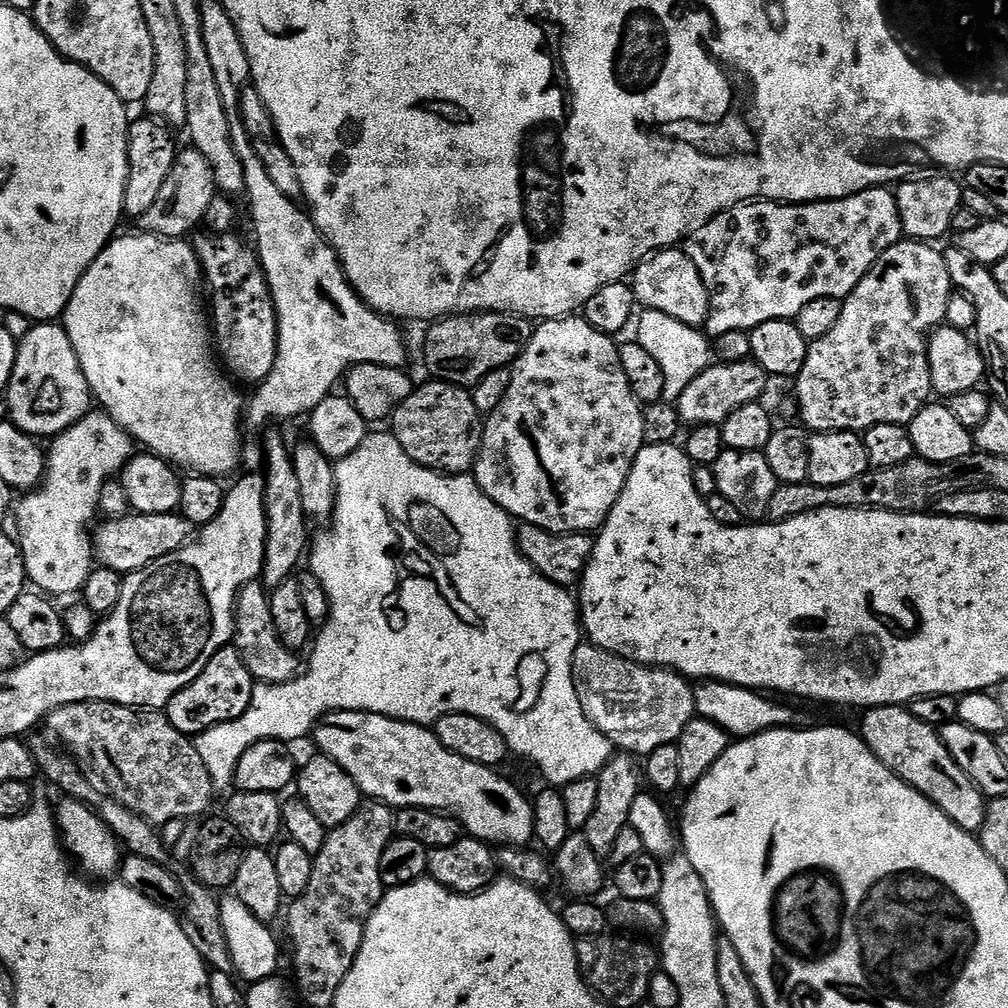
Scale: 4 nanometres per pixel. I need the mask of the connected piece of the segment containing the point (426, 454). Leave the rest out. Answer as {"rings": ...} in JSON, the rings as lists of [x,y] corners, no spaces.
{"rings":[[[438,379],[428,383],[432,384],[413,387],[410,398],[392,413],[390,431],[402,450],[423,468],[450,476],[471,473],[480,453],[482,435],[482,414],[474,406],[472,393],[458,384],[445,384]]]}

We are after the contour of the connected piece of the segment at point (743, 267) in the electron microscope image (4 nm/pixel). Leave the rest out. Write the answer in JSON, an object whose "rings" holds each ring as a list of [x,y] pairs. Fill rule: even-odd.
{"rings":[[[887,187],[868,188],[865,192],[855,192],[852,196],[844,196],[840,200],[817,200],[814,204],[785,204],[783,202],[745,202],[731,208],[728,212],[718,214],[710,222],[706,222],[699,230],[693,232],[686,240],[686,251],[688,257],[698,266],[702,274],[702,282],[710,290],[708,297],[708,318],[706,321],[706,332],[709,337],[715,338],[722,334],[730,334],[730,330],[742,330],[751,332],[752,329],[762,326],[762,322],[771,320],[790,320],[795,321],[798,310],[802,306],[807,306],[814,302],[814,298],[834,298],[843,301],[844,297],[849,296],[866,278],[866,274],[878,262],[878,258],[890,246],[894,246],[904,236],[904,227],[898,214],[895,195]]]}

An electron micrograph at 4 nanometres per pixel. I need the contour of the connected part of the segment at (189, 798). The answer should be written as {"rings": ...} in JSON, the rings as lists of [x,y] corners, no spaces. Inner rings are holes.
{"rings":[[[91,700],[54,710],[46,718],[47,724],[49,734],[57,740],[53,741],[61,749],[71,753],[81,765],[92,764],[93,770],[112,787],[114,799],[148,824],[161,826],[183,816],[203,817],[203,812],[212,804],[214,789],[210,770],[206,770],[206,762],[202,762],[202,754],[198,754],[195,743],[189,737],[174,730],[163,711],[127,708],[114,702]]]}

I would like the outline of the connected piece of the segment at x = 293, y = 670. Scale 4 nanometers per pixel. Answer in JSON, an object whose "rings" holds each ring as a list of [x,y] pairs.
{"rings":[[[253,582],[241,590],[236,597],[236,631],[234,633],[234,647],[240,651],[242,662],[246,662],[246,670],[250,670],[253,680],[261,684],[285,684],[295,680],[301,671],[302,664],[296,661],[297,653],[288,648],[282,638],[278,638],[278,630],[274,630],[274,614],[270,614],[270,592],[263,583]]]}

